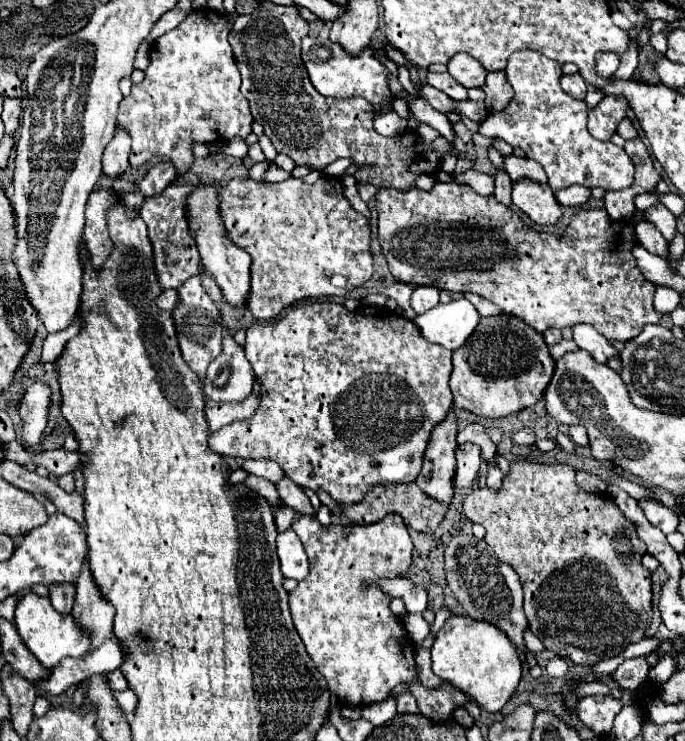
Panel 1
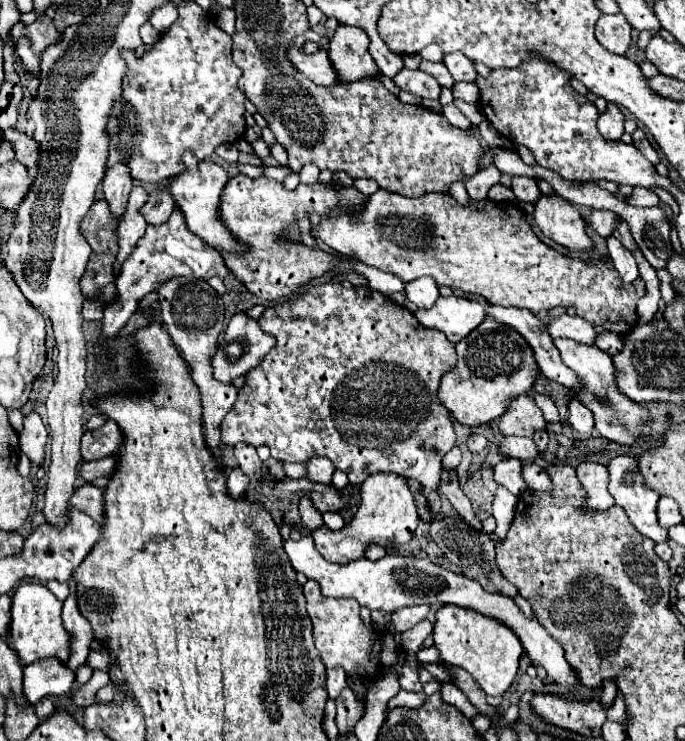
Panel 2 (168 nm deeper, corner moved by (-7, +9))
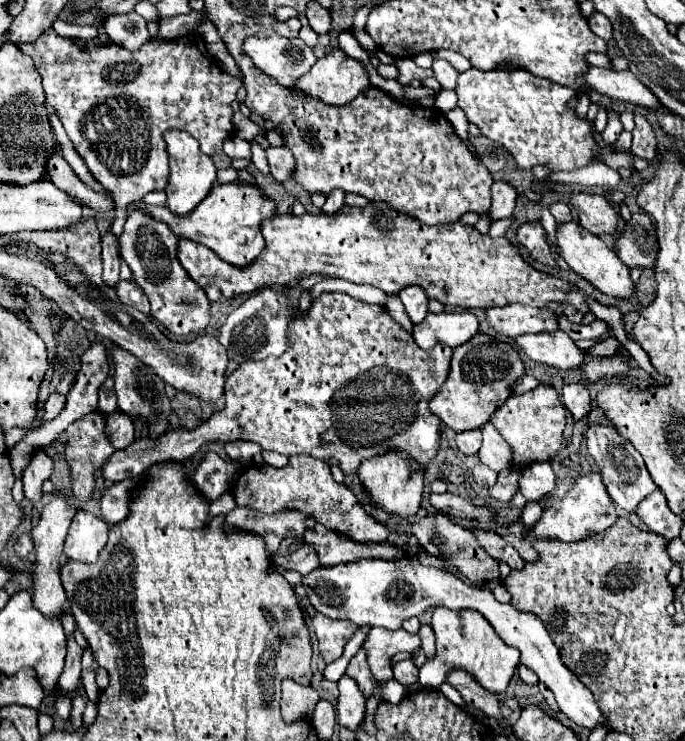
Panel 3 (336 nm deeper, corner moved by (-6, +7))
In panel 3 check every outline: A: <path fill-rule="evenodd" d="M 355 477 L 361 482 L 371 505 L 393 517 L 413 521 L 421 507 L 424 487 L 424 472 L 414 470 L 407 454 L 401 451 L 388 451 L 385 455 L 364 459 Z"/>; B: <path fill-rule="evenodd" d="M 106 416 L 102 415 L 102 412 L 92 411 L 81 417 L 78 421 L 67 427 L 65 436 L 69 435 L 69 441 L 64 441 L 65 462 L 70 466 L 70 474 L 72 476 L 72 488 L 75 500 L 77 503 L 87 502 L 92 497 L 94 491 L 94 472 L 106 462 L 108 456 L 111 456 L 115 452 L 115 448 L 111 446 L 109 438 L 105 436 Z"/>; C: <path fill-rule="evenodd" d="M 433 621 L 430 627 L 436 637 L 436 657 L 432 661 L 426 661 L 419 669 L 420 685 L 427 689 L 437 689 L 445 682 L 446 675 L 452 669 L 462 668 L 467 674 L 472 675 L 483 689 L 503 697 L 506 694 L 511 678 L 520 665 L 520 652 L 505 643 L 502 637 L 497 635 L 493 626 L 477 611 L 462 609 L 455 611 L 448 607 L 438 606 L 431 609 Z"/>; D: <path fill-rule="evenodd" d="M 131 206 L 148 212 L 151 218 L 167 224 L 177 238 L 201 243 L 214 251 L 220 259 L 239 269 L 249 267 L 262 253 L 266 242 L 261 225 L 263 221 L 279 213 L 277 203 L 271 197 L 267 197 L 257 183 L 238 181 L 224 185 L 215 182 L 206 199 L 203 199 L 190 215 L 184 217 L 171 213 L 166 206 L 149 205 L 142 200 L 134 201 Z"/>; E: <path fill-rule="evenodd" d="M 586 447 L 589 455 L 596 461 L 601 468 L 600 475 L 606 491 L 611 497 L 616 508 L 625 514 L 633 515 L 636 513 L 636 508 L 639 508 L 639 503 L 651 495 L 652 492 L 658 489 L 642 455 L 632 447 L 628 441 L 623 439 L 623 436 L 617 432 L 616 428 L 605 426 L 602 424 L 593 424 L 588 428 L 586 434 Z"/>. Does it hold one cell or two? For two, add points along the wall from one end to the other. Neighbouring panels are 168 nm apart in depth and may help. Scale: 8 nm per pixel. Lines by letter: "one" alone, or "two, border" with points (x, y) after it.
A: one
B: one
C: one
D: one
E: one

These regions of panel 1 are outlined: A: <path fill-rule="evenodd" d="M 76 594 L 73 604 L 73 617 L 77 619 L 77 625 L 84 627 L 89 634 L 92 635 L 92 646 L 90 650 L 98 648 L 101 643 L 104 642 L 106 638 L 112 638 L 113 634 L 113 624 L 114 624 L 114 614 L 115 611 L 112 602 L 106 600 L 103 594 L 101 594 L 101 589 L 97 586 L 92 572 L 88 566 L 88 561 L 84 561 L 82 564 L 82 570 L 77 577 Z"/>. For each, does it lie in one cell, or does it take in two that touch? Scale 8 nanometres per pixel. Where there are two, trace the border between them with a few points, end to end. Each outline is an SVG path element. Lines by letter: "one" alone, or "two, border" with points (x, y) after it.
A: one

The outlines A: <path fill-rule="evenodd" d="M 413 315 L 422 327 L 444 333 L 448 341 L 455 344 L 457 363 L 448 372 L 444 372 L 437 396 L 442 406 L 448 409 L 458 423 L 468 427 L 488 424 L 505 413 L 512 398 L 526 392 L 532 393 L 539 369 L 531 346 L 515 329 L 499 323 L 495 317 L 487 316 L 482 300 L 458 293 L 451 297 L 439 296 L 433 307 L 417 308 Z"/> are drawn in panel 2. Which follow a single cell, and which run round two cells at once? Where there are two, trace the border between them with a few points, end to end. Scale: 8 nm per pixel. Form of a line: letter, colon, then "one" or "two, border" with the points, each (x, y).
A: two, border (486, 315), (481, 323), (455, 344)

